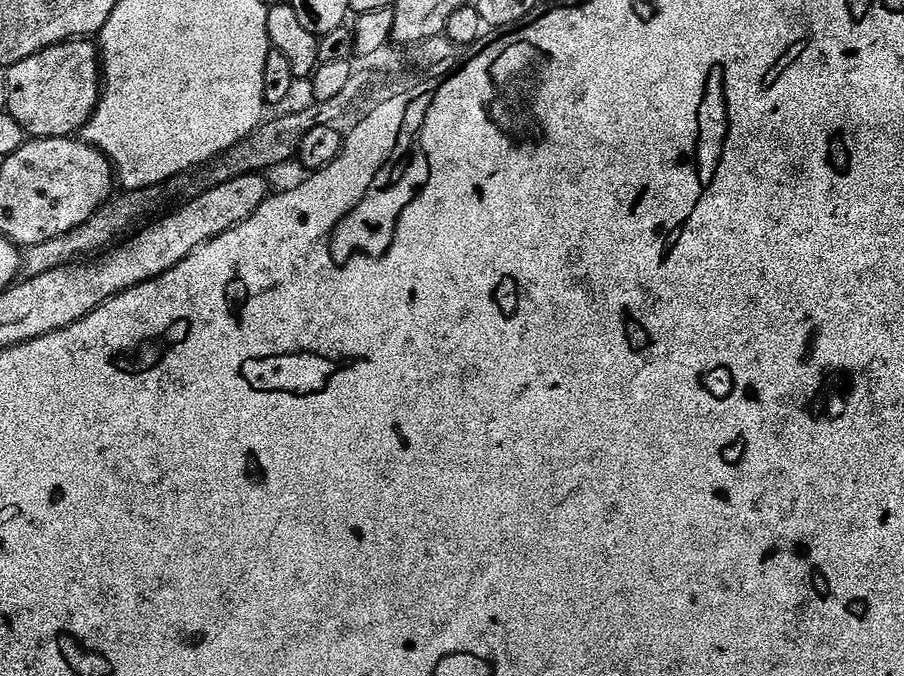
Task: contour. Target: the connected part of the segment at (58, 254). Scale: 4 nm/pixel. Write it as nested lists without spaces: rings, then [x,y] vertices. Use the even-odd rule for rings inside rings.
[[[312,106],[298,114],[277,115],[273,119],[272,121],[270,121],[271,119],[265,121],[255,132],[246,139],[238,141],[234,147],[231,147],[229,151],[224,151],[215,160],[208,161],[207,164],[200,165],[199,168],[192,169],[189,172],[183,172],[182,175],[176,175],[162,185],[142,187],[134,191],[125,189],[113,195],[90,219],[84,222],[82,226],[76,227],[69,234],[59,235],[57,238],[39,243],[38,246],[25,249],[21,261],[23,275],[26,278],[37,277],[40,274],[46,274],[47,271],[60,269],[62,265],[73,263],[76,259],[87,257],[84,256],[86,254],[92,256],[101,250],[107,249],[112,243],[116,242],[114,240],[122,232],[127,233],[130,230],[128,228],[136,223],[136,225],[139,225],[142,222],[140,220],[148,217],[168,200],[177,199],[176,201],[183,200],[187,202],[200,197],[208,190],[214,190],[215,187],[222,186],[225,182],[230,182],[231,179],[240,178],[242,175],[252,172],[263,173],[270,167],[276,166],[276,164],[291,160],[297,155],[305,134],[312,129],[317,129],[320,125],[329,124],[321,114],[318,114],[316,106]]]

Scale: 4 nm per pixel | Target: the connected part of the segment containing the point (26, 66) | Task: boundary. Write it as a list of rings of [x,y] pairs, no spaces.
[[[91,39],[67,40],[61,44],[50,46],[22,62],[11,65],[8,73],[8,115],[22,126],[29,137],[43,138],[46,136],[75,137],[88,125],[88,119],[100,101],[102,87],[102,61],[99,47]]]

